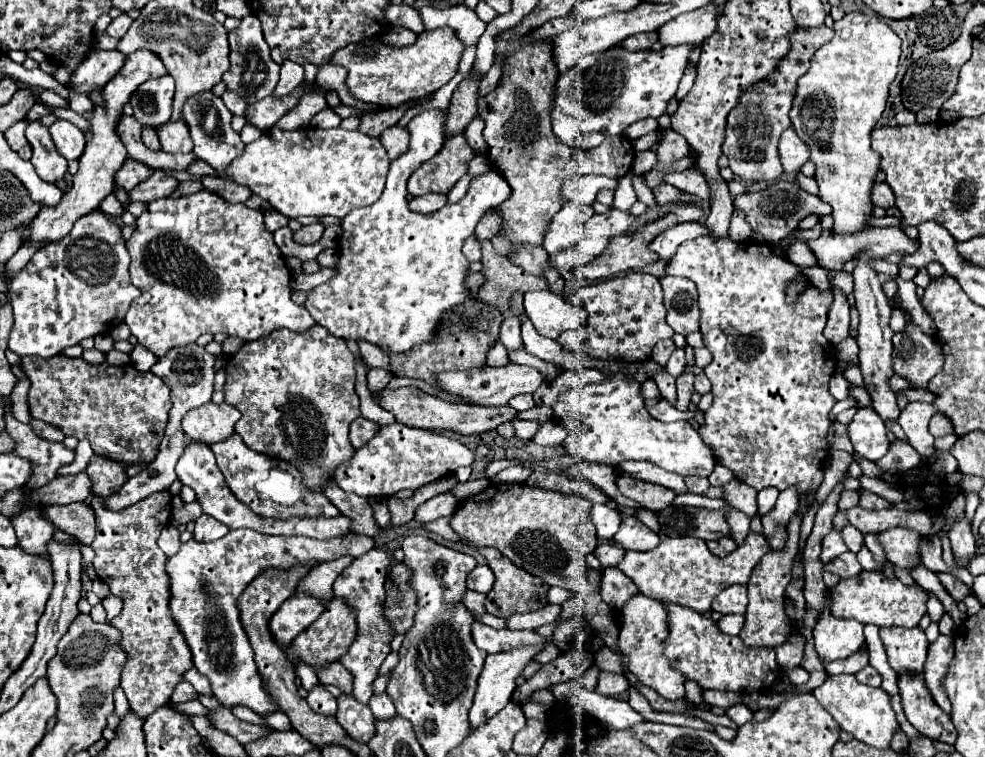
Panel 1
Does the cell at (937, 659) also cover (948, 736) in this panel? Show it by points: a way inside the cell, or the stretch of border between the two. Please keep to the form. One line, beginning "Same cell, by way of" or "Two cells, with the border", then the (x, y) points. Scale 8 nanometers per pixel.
Two cells, with the border (923, 674), (923, 681), (926, 688), (930, 691), (934, 702), (944, 712), (951, 714)

